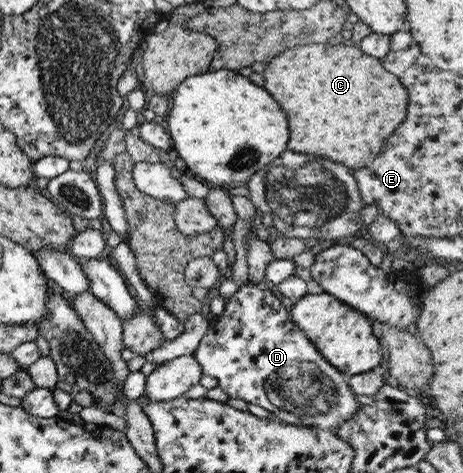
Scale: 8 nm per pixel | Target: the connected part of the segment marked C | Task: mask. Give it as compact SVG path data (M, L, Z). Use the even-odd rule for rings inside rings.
M305 44L291 49L286 49L272 57L262 72L263 87L273 96L280 108L285 111L287 118L287 127L289 128L289 137L291 143L287 141L287 149L295 151L295 153L313 153L315 155L327 158L329 161L344 165L349 170L367 165L381 151L384 139L403 121L406 114L407 92L403 84L393 75L389 73L382 65L381 60L371 57L363 53L358 45L352 44L347 46L344 44L329 45L329 44Z

